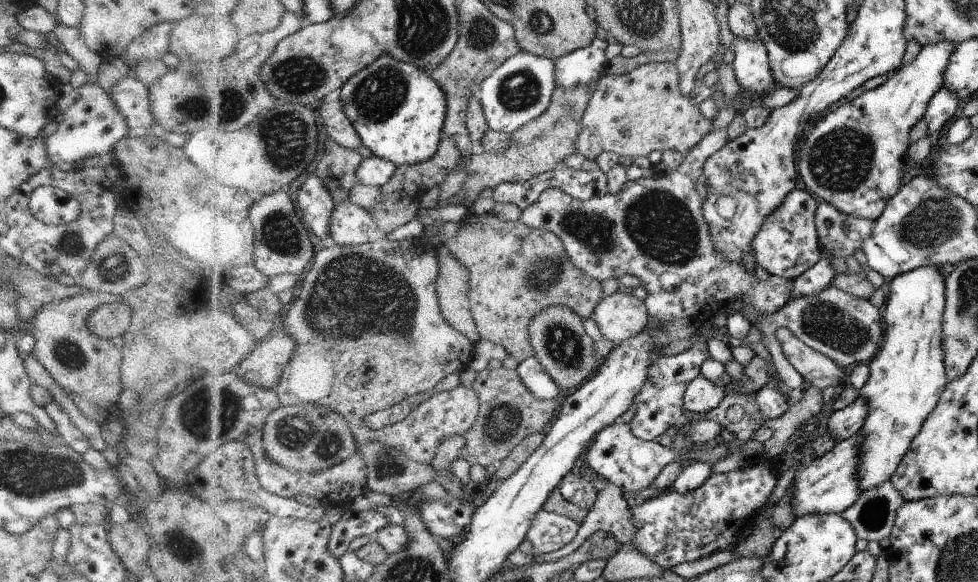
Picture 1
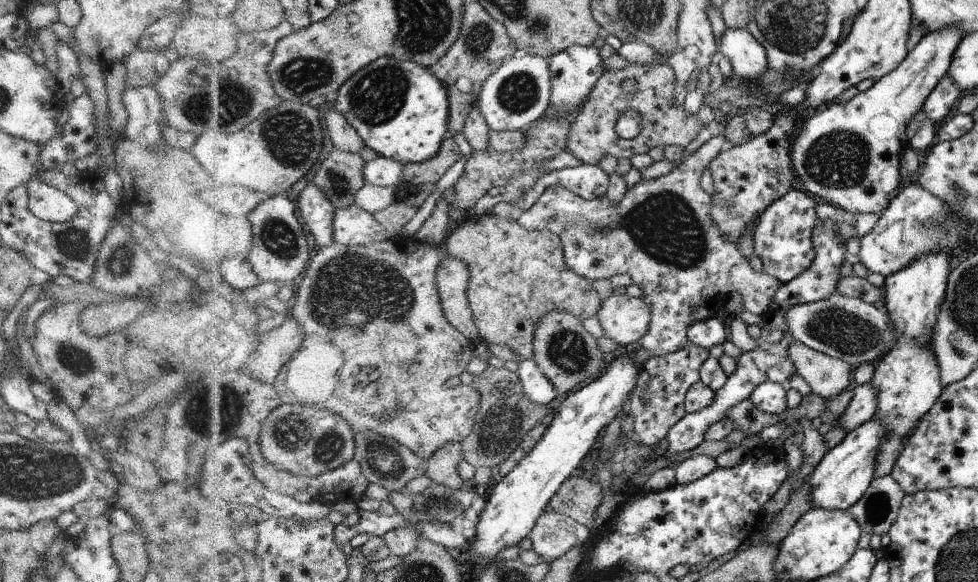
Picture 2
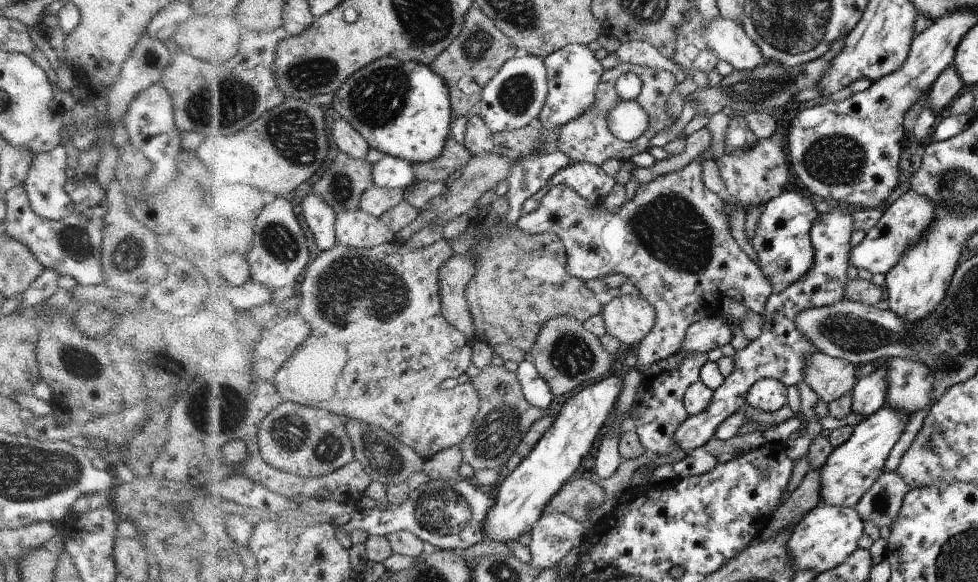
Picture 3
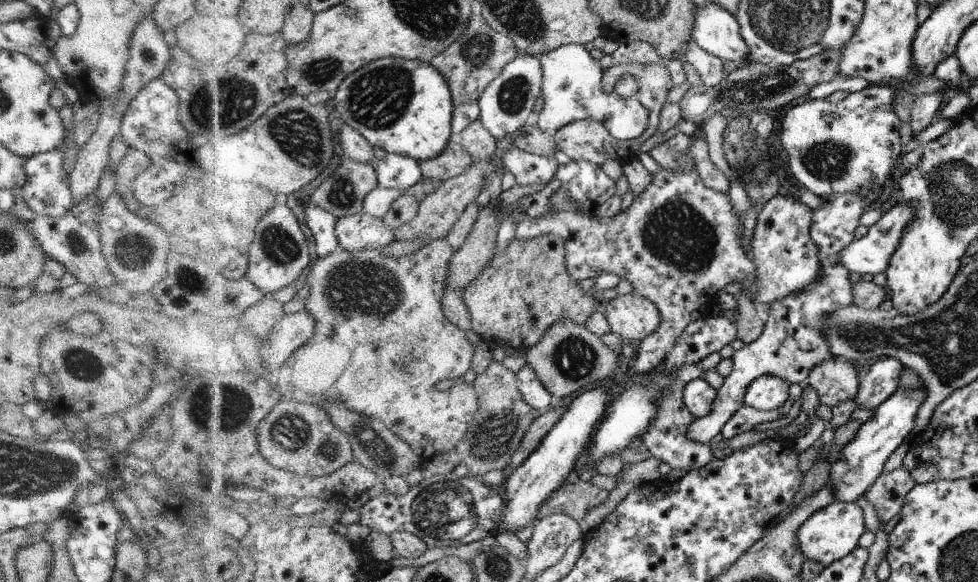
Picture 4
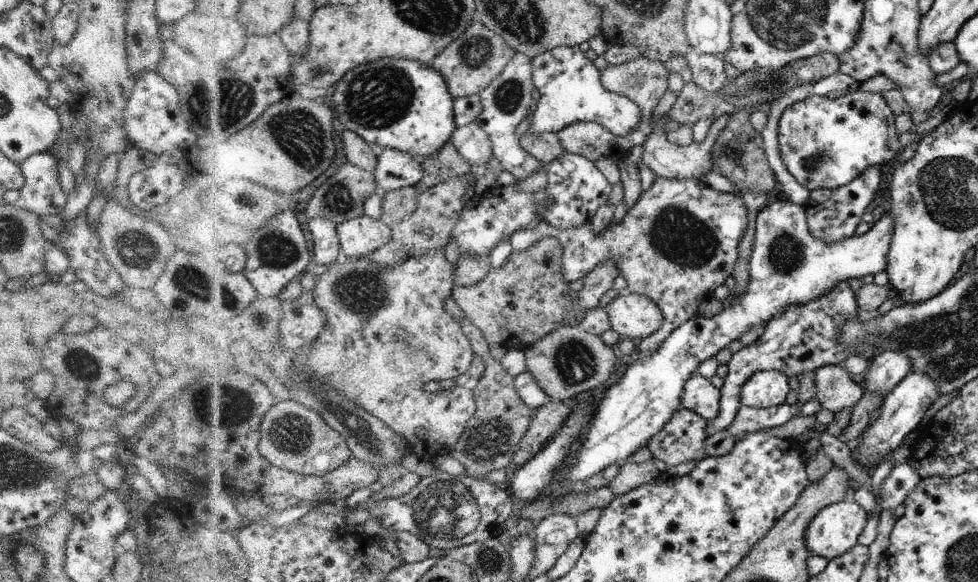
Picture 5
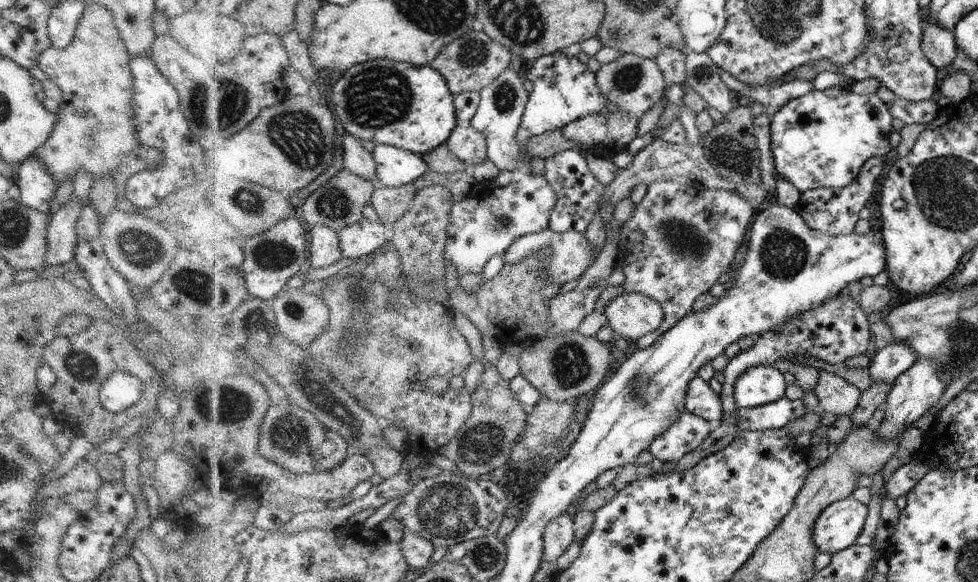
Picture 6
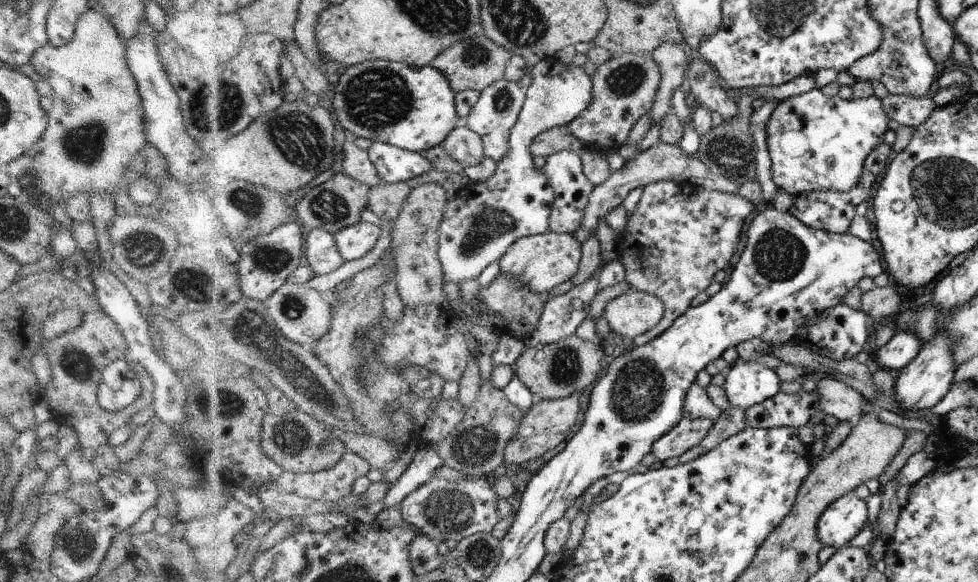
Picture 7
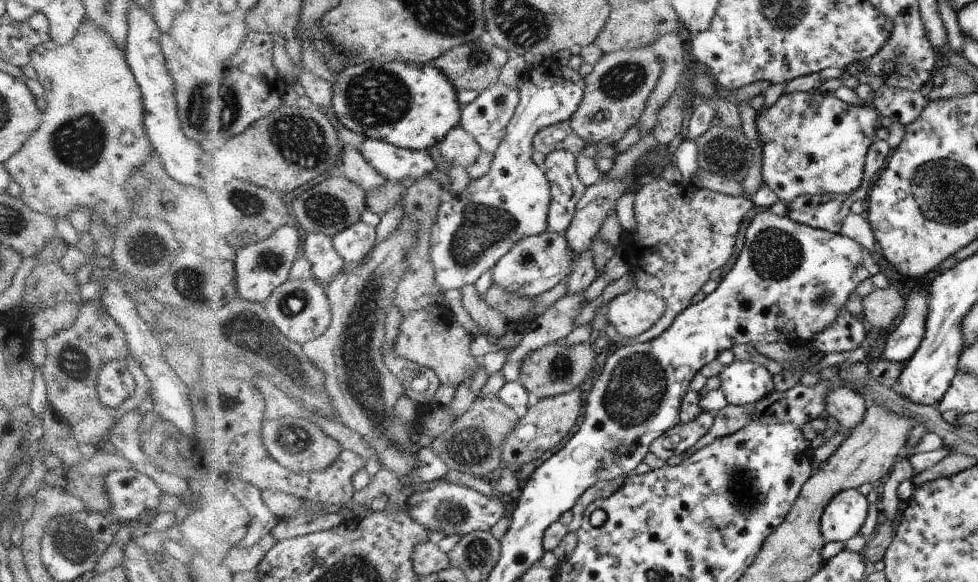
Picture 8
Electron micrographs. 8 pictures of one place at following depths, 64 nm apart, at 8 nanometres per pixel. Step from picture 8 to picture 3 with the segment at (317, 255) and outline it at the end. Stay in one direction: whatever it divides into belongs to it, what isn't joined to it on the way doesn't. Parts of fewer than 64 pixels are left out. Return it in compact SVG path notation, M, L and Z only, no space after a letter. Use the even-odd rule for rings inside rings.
M315 191L304 195L302 213L315 236L320 251L332 250L339 243L337 234L338 213Z

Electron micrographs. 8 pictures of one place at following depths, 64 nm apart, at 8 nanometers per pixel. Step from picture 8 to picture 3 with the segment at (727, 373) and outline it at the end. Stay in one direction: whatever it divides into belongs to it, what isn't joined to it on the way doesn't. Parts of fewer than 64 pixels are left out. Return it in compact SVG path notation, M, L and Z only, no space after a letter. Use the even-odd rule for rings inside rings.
M778 379L758 380L746 397L746 402L764 412L776 412L787 404L787 386Z

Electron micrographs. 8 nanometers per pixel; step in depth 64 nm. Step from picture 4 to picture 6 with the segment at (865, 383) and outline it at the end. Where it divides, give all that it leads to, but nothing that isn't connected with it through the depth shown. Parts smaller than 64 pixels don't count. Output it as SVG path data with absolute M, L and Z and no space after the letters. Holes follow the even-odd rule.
M902 340L888 344L876 353L872 364L868 367L872 382L888 382L893 385L910 366L914 366L917 356L913 347Z

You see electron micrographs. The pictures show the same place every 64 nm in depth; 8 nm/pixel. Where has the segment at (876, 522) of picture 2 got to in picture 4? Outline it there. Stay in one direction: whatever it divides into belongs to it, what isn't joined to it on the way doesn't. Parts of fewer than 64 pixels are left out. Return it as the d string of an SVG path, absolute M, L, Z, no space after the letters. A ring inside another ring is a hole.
M897 468L889 473L882 473L876 484L865 493L866 499L877 512L878 519L886 524L900 513L904 498L916 482L906 472L906 468Z

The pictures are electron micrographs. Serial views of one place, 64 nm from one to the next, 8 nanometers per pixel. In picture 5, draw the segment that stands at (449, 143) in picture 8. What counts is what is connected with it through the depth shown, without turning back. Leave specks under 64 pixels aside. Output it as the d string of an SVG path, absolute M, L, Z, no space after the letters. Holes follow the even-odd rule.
M477 121L457 128L451 141L472 167L482 170L492 164L492 142Z

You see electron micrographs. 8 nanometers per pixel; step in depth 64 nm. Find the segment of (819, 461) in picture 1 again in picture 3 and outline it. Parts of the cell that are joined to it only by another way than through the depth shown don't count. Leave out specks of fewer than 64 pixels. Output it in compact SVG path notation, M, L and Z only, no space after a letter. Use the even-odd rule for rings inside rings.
M886 406L860 421L853 427L854 432L844 444L836 446L820 467L820 501L828 506L854 507L865 493L872 488L877 478L884 473L885 462L889 458L894 445L901 438L901 434L908 428L909 416L904 410L896 410Z

